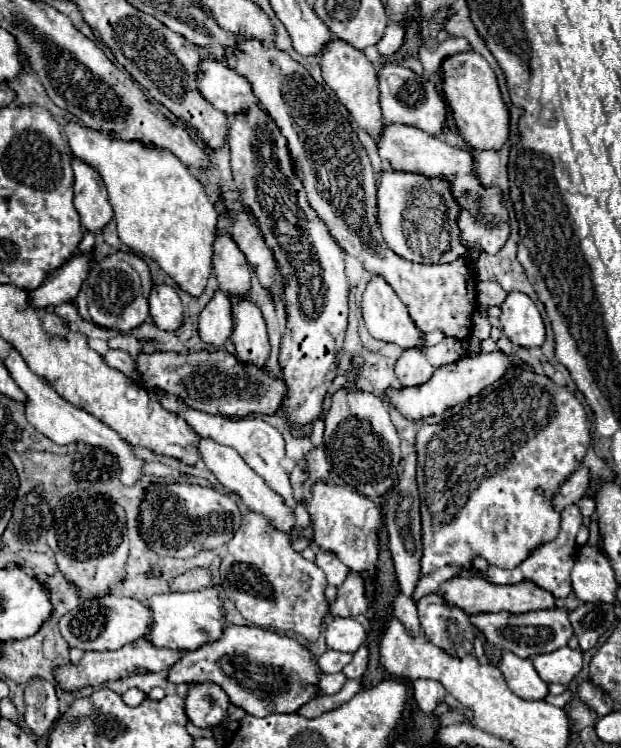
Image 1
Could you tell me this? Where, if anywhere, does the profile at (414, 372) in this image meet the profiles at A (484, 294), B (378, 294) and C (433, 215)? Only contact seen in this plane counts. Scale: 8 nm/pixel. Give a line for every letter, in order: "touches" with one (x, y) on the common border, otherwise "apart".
A: apart
B: touches (415, 347)
C: apart

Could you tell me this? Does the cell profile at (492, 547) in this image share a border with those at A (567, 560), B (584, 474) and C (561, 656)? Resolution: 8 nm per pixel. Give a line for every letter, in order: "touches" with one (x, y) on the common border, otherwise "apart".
A: touches (533, 550)
B: touches (560, 487)
C: apart

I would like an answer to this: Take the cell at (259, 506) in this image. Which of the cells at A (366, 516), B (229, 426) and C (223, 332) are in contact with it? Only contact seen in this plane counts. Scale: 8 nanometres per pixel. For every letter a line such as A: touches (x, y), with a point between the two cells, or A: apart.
A: touches (313, 533)
B: touches (251, 469)
C: apart

